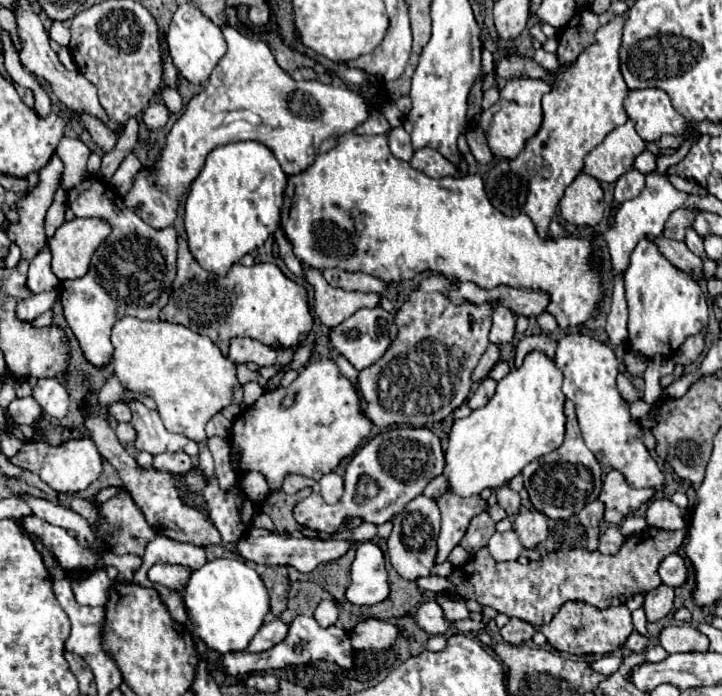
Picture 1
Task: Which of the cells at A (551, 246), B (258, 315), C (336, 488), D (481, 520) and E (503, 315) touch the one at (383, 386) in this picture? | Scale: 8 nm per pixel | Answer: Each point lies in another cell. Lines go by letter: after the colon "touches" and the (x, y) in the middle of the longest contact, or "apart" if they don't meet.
A: touches (449, 277)
B: apart
C: apart
D: apart
E: touches (491, 324)

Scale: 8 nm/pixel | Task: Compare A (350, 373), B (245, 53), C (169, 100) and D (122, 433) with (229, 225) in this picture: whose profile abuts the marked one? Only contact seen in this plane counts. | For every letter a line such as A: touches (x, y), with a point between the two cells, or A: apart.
A: apart
B: touches (239, 141)
C: apart
D: apart

